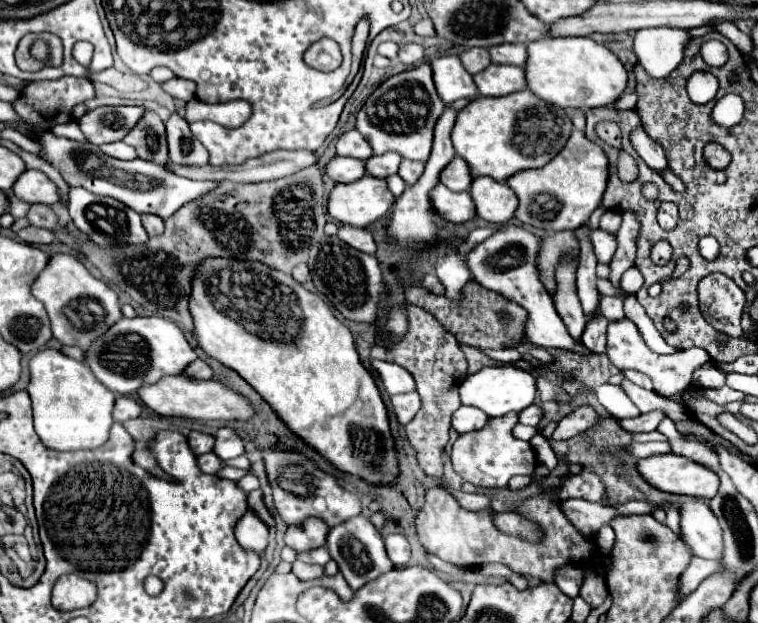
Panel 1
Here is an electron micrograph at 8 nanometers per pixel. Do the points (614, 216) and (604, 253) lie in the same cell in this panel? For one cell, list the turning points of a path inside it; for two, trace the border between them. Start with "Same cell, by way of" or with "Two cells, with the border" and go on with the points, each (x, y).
Two cells, with the border (600, 228), (605, 229), (610, 233), (617, 234)

